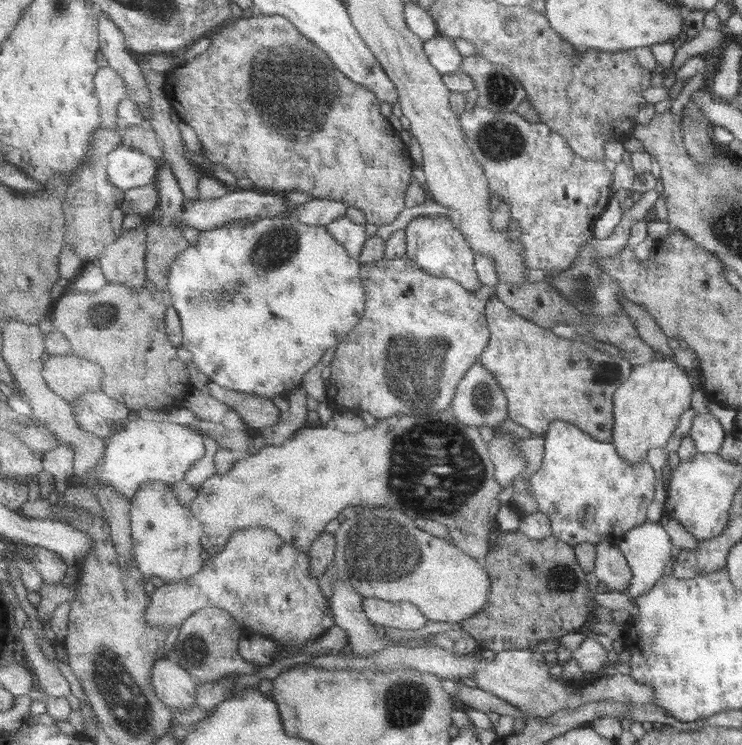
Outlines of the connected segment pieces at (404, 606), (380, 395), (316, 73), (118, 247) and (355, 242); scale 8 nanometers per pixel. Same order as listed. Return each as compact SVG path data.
M365 598L363 609L374 625L403 630L421 630L427 626L427 617L412 602L389 602L382 598Z
M385 256L375 262L362 263L360 277L366 292L366 311L335 352L332 375L326 382L328 405L335 411L349 408L358 414L365 411L376 420L386 420L403 412L427 416L427 412L451 410L464 376L488 348L490 330L485 304L496 294L496 287L488 285L481 300L459 281L433 276L408 256L394 259Z
M255 13L251 17L241 17L225 24L209 36L211 46L208 46L205 54L195 56L191 59L191 62L183 66L173 66L165 74L165 92L171 107L179 113L183 122L194 129L202 145L206 161L210 160L210 162L227 166L239 179L241 177L249 178L256 190L279 194L284 194L287 191L299 191L310 194L313 198L343 201L350 207L357 207L365 211L367 222L377 227L395 222L401 212L405 210L405 195L407 195L409 185L414 180L411 172L413 172L416 163L411 152L400 141L399 132L391 126L391 122L383 114L380 98L377 98L377 95L369 90L369 87L347 78L337 67L329 70L329 64L333 64L329 55L323 52L321 47L314 44L307 36L304 36L292 23L291 20L280 14L263 15Z
M144 218L142 225L121 232L113 244L105 247L98 263L108 281L121 282L133 289L149 286L146 276L149 224L150 221Z
M342 216L326 227L353 258L359 259L369 237L365 226L353 222L347 216Z

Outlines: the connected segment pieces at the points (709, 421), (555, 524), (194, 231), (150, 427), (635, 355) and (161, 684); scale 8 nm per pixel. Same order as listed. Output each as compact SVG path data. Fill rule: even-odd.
M709 413L696 415L687 434L700 454L717 453L723 443L724 431L721 424Z
M553 421L544 438L543 464L532 476L532 494L538 504L538 512L548 519L551 535L569 545L580 542L597 544L615 540L635 526L646 522L646 507L653 499L655 472L647 461L630 463L622 460L611 443L598 442L580 427L564 421Z
M167 159L160 161L159 174L155 182L161 196L158 210L166 219L166 223L174 225L185 234L185 238L191 245L197 244L202 230L183 223L183 212L185 212L185 206L189 204L189 199L185 196L171 166L172 164Z
M143 418L126 421L108 443L105 462L93 474L97 479L107 481L119 493L133 501L145 481L158 480L167 485L181 482L185 474L201 458L207 455L207 448L200 432L189 425L173 422L151 422Z
M650 189L642 192L639 200L635 203L627 203L623 207L619 223L613 227L611 234L601 239L593 236L588 244L582 246L580 254L573 261L573 264L569 265L569 268L563 271L551 271L551 280L547 283L549 286L553 286L553 289L557 290L565 300L569 300L569 303L577 308L577 312L581 314L581 320L589 320L587 332L593 338L615 346L621 352L622 360L625 360L629 367L650 363L654 359L654 351L643 340L639 339L635 326L631 324L629 317L623 311L621 303L619 303L621 292L617 281L611 275L599 269L597 260L609 258L609 256L617 256L623 248L629 245L627 244L627 239L629 238L631 225L647 218L647 210L653 206L658 194L658 189Z
M159 659L155 663L153 669L152 682L156 687L157 696L165 702L172 712L175 709L179 711L185 711L185 709L193 708L193 705L197 704L197 680L189 674L188 670L181 667L178 663L171 662L171 660Z

